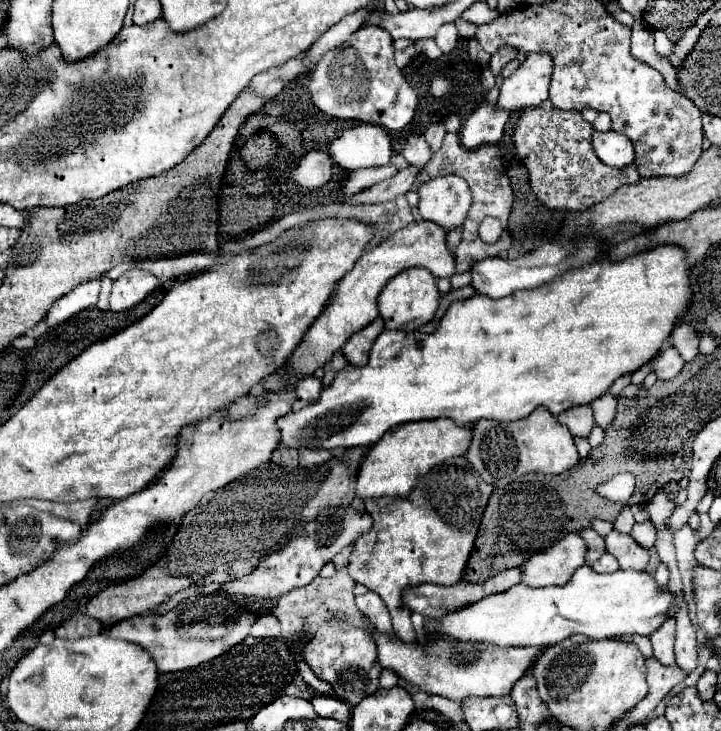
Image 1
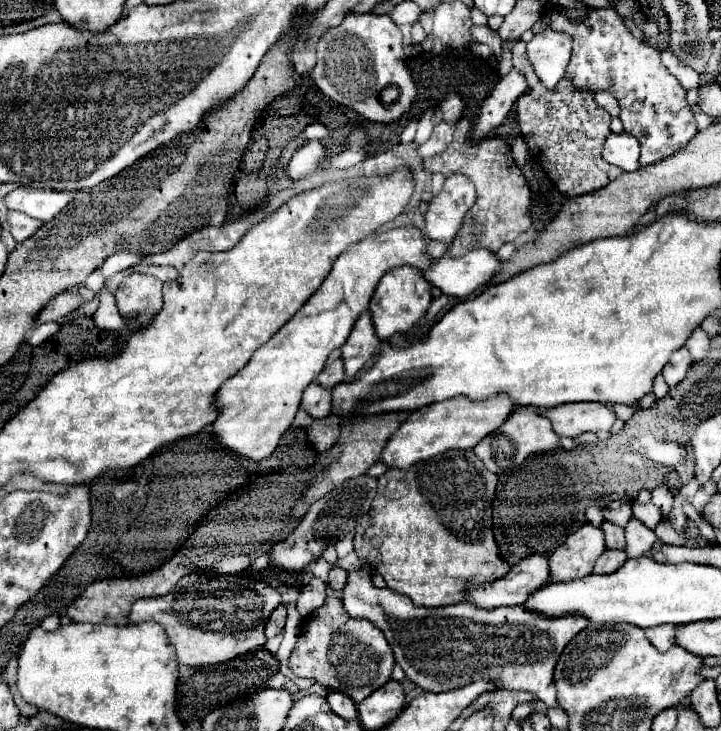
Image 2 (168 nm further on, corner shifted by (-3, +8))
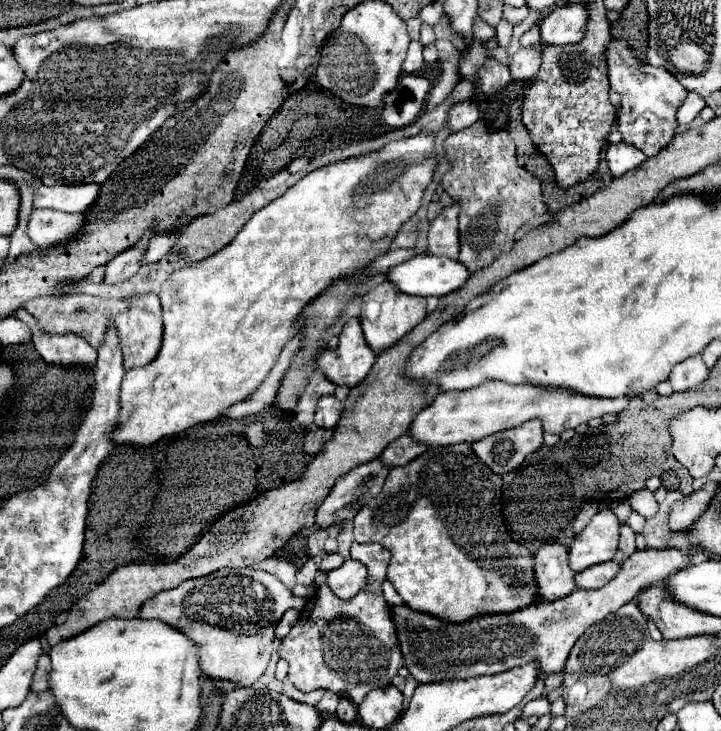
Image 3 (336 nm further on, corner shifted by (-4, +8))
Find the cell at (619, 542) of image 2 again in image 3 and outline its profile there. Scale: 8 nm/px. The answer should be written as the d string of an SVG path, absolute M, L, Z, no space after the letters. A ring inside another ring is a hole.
M623 524L623 528L621 528L619 550L621 550L625 556L631 556L631 554L637 550L637 546L635 546L635 532L633 532L627 524Z

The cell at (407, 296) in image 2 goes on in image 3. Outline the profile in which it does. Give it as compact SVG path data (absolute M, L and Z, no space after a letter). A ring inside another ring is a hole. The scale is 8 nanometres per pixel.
M383 282L379 284L377 288L373 288L365 298L363 298L363 304L361 304L361 328L363 328L363 336L369 344L369 348L379 354L383 350L387 350L389 346L397 344L397 340L401 340L409 330L413 330L423 318L427 316L427 310L425 310L425 298L421 296L407 296L407 294L401 294L397 292L391 282Z

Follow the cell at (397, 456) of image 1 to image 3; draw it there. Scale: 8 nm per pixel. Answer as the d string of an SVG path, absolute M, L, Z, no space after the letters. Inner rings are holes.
M489 380L487 384L479 384L479 388L471 388L471 390L459 390L459 392L441 392L437 394L437 398L433 400L431 406L427 406L423 412L417 414L417 418L411 424L411 434L417 442L423 442L427 446L451 446L451 444L459 444L459 442L477 442L489 434L495 432L503 432L509 428L515 428L517 424L523 424L531 418L541 420L543 430L551 432L551 434L561 434L563 430L571 430L577 428L579 424L585 424L591 418L601 418L603 414L619 414L625 406L627 406L627 396L621 398L591 398L591 396L579 396L579 392L563 392L563 388L559 388L559 392L555 392L555 388L531 388L529 384L507 384L501 380Z

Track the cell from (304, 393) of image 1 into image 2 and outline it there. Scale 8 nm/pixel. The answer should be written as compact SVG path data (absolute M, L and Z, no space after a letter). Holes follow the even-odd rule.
M312 382L302 396L302 410L306 410L312 418L326 418L330 414L332 394L322 388L318 382Z

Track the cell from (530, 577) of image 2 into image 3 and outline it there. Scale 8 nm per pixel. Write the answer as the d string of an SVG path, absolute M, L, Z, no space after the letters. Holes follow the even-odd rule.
M543 544L535 554L535 578L543 600L557 600L575 590L573 576L567 560L567 546Z

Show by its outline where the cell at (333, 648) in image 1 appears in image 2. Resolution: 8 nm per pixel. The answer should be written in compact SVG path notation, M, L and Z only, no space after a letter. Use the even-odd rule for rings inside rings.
M328 596L322 608L304 618L288 664L296 676L314 678L318 684L338 690L358 704L390 680L394 654L384 634L372 622L350 618L342 602L336 596Z

